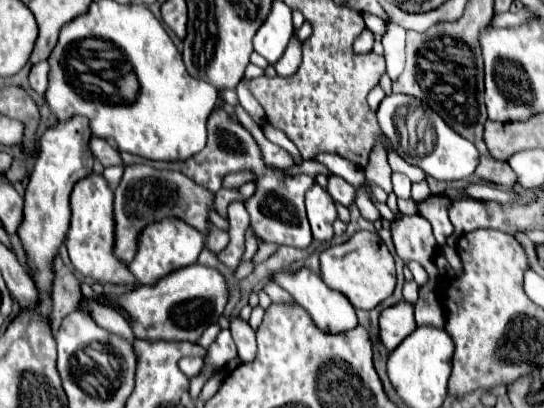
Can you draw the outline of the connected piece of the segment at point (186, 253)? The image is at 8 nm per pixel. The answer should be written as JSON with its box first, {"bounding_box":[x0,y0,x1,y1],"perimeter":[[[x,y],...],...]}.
{"bounding_box":[129,218,205,284],"perimeter":[[[167,218],[165,222],[155,222],[143,230],[139,238],[137,256],[129,264],[129,270],[139,284],[155,284],[159,278],[167,276],[169,272],[195,264],[203,246],[205,246],[203,234],[199,234],[195,228],[187,226],[177,218]]]}

